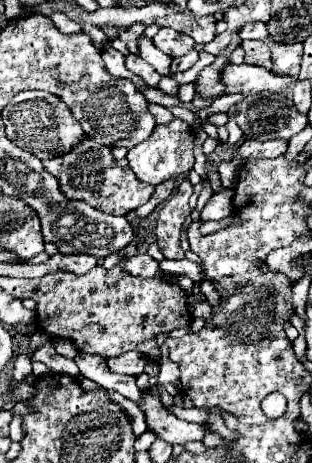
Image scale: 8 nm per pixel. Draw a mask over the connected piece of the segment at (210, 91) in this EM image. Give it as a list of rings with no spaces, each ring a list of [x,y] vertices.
[[[216,56],[214,64],[206,66],[198,74],[198,78],[194,82],[194,88],[196,88],[198,96],[206,96],[206,100],[216,100],[220,94],[224,94],[222,92],[222,78],[220,78],[224,66],[230,66],[228,58],[226,56]]]

